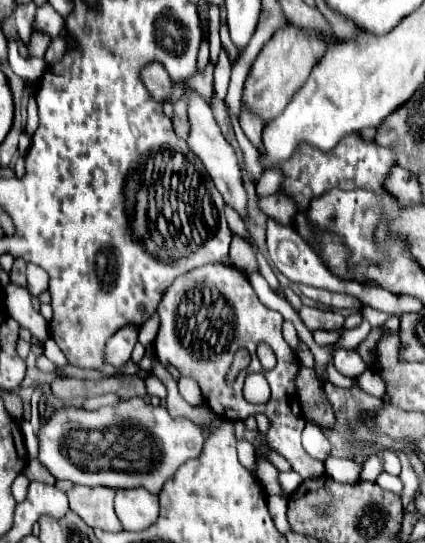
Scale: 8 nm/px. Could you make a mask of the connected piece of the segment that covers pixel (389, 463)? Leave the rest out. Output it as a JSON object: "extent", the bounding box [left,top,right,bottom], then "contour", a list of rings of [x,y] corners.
{"extent":[382,449,401,476],"contour":[[[388,449],[384,450],[382,454],[383,466],[385,466],[385,471],[398,476],[401,471],[401,464],[397,455]]]}

